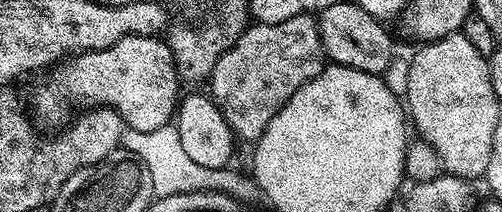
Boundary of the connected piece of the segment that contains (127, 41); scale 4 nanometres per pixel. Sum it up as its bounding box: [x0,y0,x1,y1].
[31,35,181,130]

